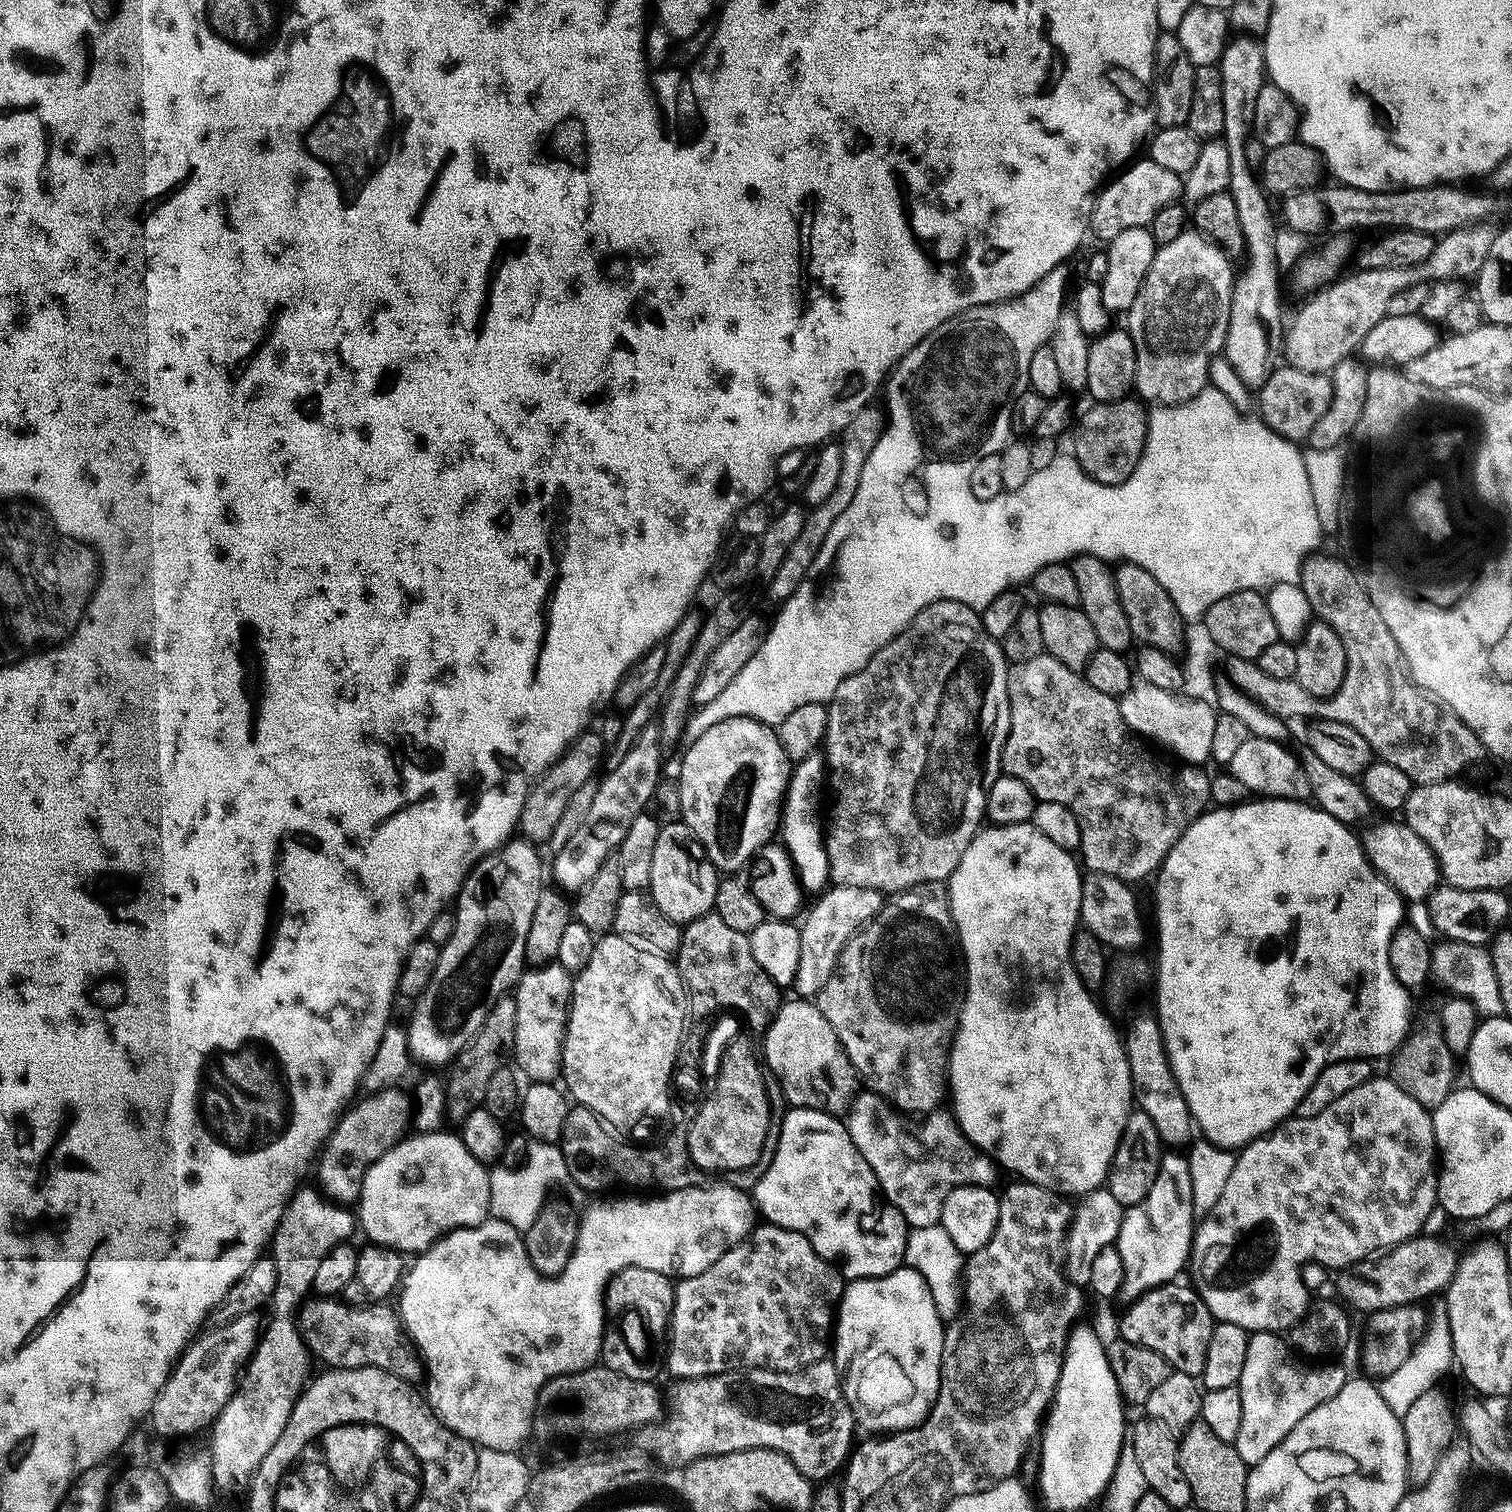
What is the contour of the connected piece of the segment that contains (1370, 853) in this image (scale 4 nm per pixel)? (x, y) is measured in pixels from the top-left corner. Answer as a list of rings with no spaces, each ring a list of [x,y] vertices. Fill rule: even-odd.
[[[1384,820],[1381,824],[1369,823],[1362,835],[1362,852],[1367,856],[1371,871],[1375,872],[1377,877],[1385,880],[1391,886],[1395,895],[1408,900],[1427,901],[1429,894],[1441,883],[1440,865],[1436,863],[1436,856],[1410,830],[1410,826],[1403,822],[1395,824],[1392,820]]]

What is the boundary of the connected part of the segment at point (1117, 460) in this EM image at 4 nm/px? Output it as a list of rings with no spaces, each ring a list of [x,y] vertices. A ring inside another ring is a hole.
[[[1125,398],[1114,402],[1099,402],[1079,413],[1074,424],[1076,437],[1072,440],[1071,455],[1090,478],[1103,484],[1121,484],[1134,474],[1146,446],[1149,409],[1139,399]]]

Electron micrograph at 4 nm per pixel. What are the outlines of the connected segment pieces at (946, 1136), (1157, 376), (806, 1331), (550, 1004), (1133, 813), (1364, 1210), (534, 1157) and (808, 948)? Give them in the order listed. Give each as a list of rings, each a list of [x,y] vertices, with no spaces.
[[[871,1090],[859,1093],[853,1101],[850,1113],[846,1118],[846,1127],[854,1146],[866,1158],[870,1170],[874,1170],[876,1180],[880,1183],[883,1199],[902,1214],[909,1229],[921,1228],[922,1226],[934,1226],[940,1222],[942,1208],[946,1198],[956,1188],[970,1186],[971,1184],[995,1185],[997,1165],[991,1155],[985,1154],[967,1139],[956,1116],[951,1111],[935,1110],[927,1113],[924,1120],[917,1128],[911,1128],[905,1117],[884,1097]]]
[[[1185,230],[1175,238],[1174,242],[1157,247],[1154,254],[1154,262],[1150,262],[1150,270],[1142,282],[1142,290],[1138,290],[1138,298],[1134,298],[1134,306],[1130,306],[1126,313],[1126,330],[1134,342],[1136,351],[1136,382],[1135,391],[1141,401],[1147,402],[1152,406],[1163,406],[1166,404],[1181,404],[1190,398],[1197,396],[1201,390],[1209,387],[1208,366],[1212,360],[1217,359],[1223,353],[1224,339],[1228,333],[1228,323],[1230,322],[1230,302],[1232,301],[1232,286],[1234,283],[1233,261],[1221,248],[1212,240],[1208,239],[1201,232],[1195,230]]]
[[[767,1222],[761,1223],[753,1228],[750,1239],[743,1240],[740,1244],[728,1248],[702,1274],[683,1277],[675,1285],[676,1298],[672,1307],[672,1319],[670,1321],[670,1339],[666,1344],[666,1368],[669,1368],[674,1375],[680,1376],[683,1381],[696,1380],[701,1376],[717,1376],[723,1372],[738,1372],[745,1368],[769,1368],[775,1372],[798,1372],[802,1368],[808,1368],[811,1364],[817,1364],[818,1361],[825,1359],[830,1352],[830,1337],[834,1332],[834,1321],[838,1315],[840,1299],[844,1296],[846,1281],[840,1275],[840,1269],[833,1261],[824,1260],[810,1246],[810,1242],[802,1234],[794,1230],[779,1228],[776,1224]]]
[[[553,962],[542,968],[525,971],[514,989],[518,1006],[512,1047],[514,1064],[525,1077],[529,1076],[529,1081],[552,1082],[561,1075],[564,1035],[568,1029],[568,1010],[572,1006],[573,979],[573,973],[567,972],[558,962]]]
[[[1045,654],[1038,658],[1030,658],[1030,662],[1011,665],[1008,670],[1008,701],[1010,702],[1010,730],[1006,738],[1006,746],[1002,750],[1000,767],[1003,775],[1013,776],[1022,782],[1026,782],[1026,786],[1030,786],[1030,790],[1036,795],[1037,801],[1062,802],[1062,806],[1066,806],[1071,810],[1074,818],[1078,818],[1078,826],[1080,827],[1078,852],[1082,857],[1083,867],[1088,872],[1110,874],[1114,878],[1125,882],[1144,880],[1151,872],[1153,875],[1164,863],[1164,859],[1168,857],[1168,851],[1176,847],[1178,838],[1182,833],[1198,817],[1205,815],[1207,808],[1204,807],[1207,806],[1208,799],[1212,796],[1212,780],[1203,772],[1205,769],[1194,764],[1185,763],[1181,766],[1176,762],[1167,764],[1166,761],[1159,760],[1147,748],[1146,745],[1148,744],[1139,735],[1134,734],[1132,729],[1128,727],[1127,722],[1123,720],[1119,699],[1110,694],[1102,694],[1102,690],[1090,686],[1090,682],[1085,680],[1081,673],[1075,672],[1071,666],[1063,664],[1058,658]]]
[[[1373,1078],[1362,1082],[1362,1086],[1358,1086],[1355,1090],[1350,1090],[1346,1094],[1342,1094],[1342,1098],[1336,1099],[1331,1106],[1326,1106],[1326,1110],[1322,1110],[1322,1114],[1314,1114],[1314,1118],[1302,1118],[1298,1115],[1293,1115],[1291,1118],[1285,1119],[1283,1122],[1276,1125],[1271,1133],[1267,1136],[1261,1136],[1259,1140],[1253,1140],[1251,1144],[1244,1145],[1239,1149],[1236,1165],[1234,1170],[1230,1170],[1230,1179],[1226,1182],[1226,1190],[1222,1190],[1222,1198],[1218,1198],[1218,1202],[1212,1207],[1211,1212],[1203,1217],[1204,1220],[1195,1225],[1192,1233],[1192,1250],[1190,1253],[1190,1272],[1192,1268],[1192,1280],[1190,1279],[1191,1287],[1196,1289],[1197,1294],[1202,1298],[1202,1302],[1206,1302],[1206,1306],[1210,1310],[1213,1321],[1216,1322],[1234,1322],[1234,1326],[1242,1326],[1248,1333],[1254,1332],[1275,1332],[1277,1334],[1287,1333],[1288,1329],[1294,1327],[1305,1312],[1308,1311],[1310,1303],[1310,1293],[1308,1287],[1302,1282],[1300,1277],[1300,1268],[1303,1264],[1315,1261],[1317,1264],[1323,1264],[1329,1270],[1344,1270],[1353,1264],[1358,1264],[1362,1260],[1375,1257],[1377,1254],[1383,1253],[1385,1250],[1395,1248],[1397,1244],[1411,1240],[1414,1236],[1419,1236],[1425,1231],[1424,1223],[1432,1216],[1432,1211],[1437,1211],[1438,1205],[1436,1202],[1436,1177],[1438,1175],[1438,1153],[1436,1151],[1436,1139],[1434,1138],[1434,1126],[1432,1125],[1432,1112],[1427,1108],[1423,1108],[1418,1102],[1414,1102],[1414,1098],[1410,1098],[1410,1094],[1406,1094],[1406,1090],[1399,1088],[1391,1078]]]
[[[536,1142],[529,1147],[528,1155],[521,1166],[496,1166],[489,1171],[491,1219],[501,1220],[526,1233],[534,1226],[534,1218],[540,1216],[544,1201],[549,1199],[548,1187],[561,1175],[565,1175],[564,1155],[552,1142]]]
[[[841,884],[821,891],[815,898],[817,898],[816,905],[803,913],[804,924],[799,925],[802,951],[798,957],[794,992],[800,998],[815,998],[822,990],[822,986],[830,982],[830,978],[836,973],[836,963],[840,961],[840,951],[848,945],[848,939],[871,922],[886,903],[885,893],[878,890]]]

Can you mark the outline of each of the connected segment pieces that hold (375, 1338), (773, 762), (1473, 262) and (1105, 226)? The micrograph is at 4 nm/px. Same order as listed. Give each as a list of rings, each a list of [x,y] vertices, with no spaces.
[[[312,1298],[303,1305],[298,1316],[298,1327],[303,1335],[309,1353],[316,1356],[329,1369],[334,1368],[381,1368],[398,1378],[416,1382],[422,1376],[422,1360],[412,1340],[404,1330],[404,1325],[395,1307],[387,1308],[384,1302],[364,1302],[361,1308],[343,1304],[340,1298]]]
[[[745,716],[710,726],[702,738],[687,747],[680,764],[682,822],[695,834],[717,870],[739,873],[777,835],[793,765],[782,750],[777,729]]]
[[[1479,222],[1477,224],[1468,224],[1464,228],[1459,228],[1453,232],[1445,232],[1437,239],[1436,248],[1430,254],[1430,258],[1425,264],[1410,266],[1409,268],[1373,268],[1365,267],[1365,272],[1356,272],[1353,276],[1347,274],[1331,281],[1323,290],[1309,295],[1308,300],[1296,312],[1296,317],[1290,320],[1284,333],[1282,341],[1282,353],[1286,359],[1287,367],[1297,368],[1303,372],[1322,372],[1331,373],[1333,368],[1338,366],[1338,362],[1349,359],[1352,352],[1363,345],[1366,334],[1378,326],[1378,322],[1384,316],[1388,315],[1386,310],[1390,298],[1398,290],[1404,290],[1406,286],[1418,284],[1421,282],[1435,282],[1437,280],[1462,280],[1467,281],[1475,277],[1482,270],[1486,262],[1486,254],[1490,254],[1490,246],[1494,246],[1494,238],[1497,234],[1495,227],[1491,228],[1491,223]]]
[[[1152,159],[1139,160],[1129,163],[1119,175],[1109,179],[1097,192],[1092,202],[1090,232],[1101,242],[1118,238],[1122,230],[1148,228],[1160,210],[1170,207],[1171,204],[1181,199],[1182,176],[1180,174],[1158,166]]]

